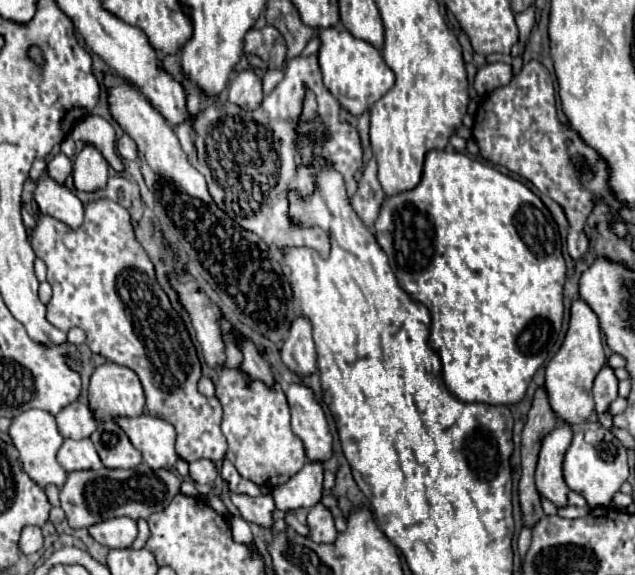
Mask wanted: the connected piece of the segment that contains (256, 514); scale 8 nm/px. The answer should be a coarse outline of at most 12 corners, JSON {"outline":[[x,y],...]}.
{"outline":[[232,494],[232,504],[246,522],[270,530],[274,498],[270,494],[250,498]]}

